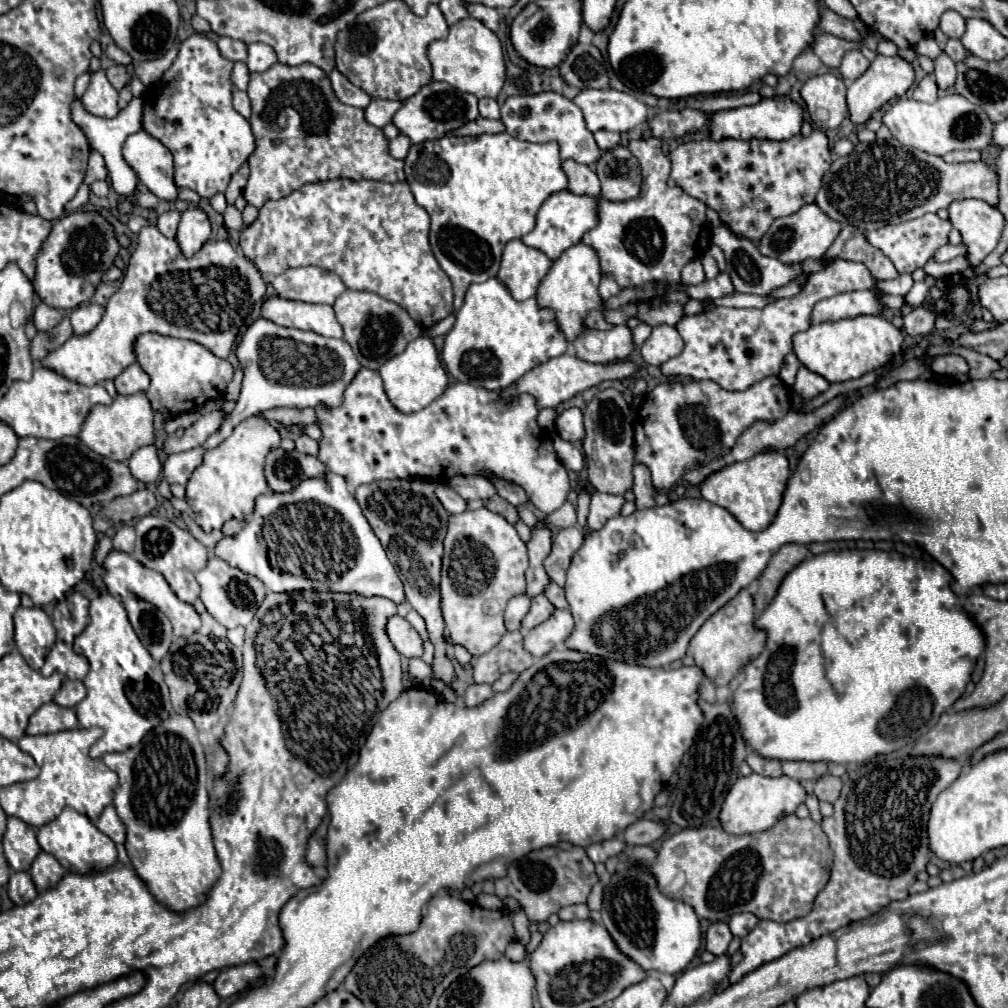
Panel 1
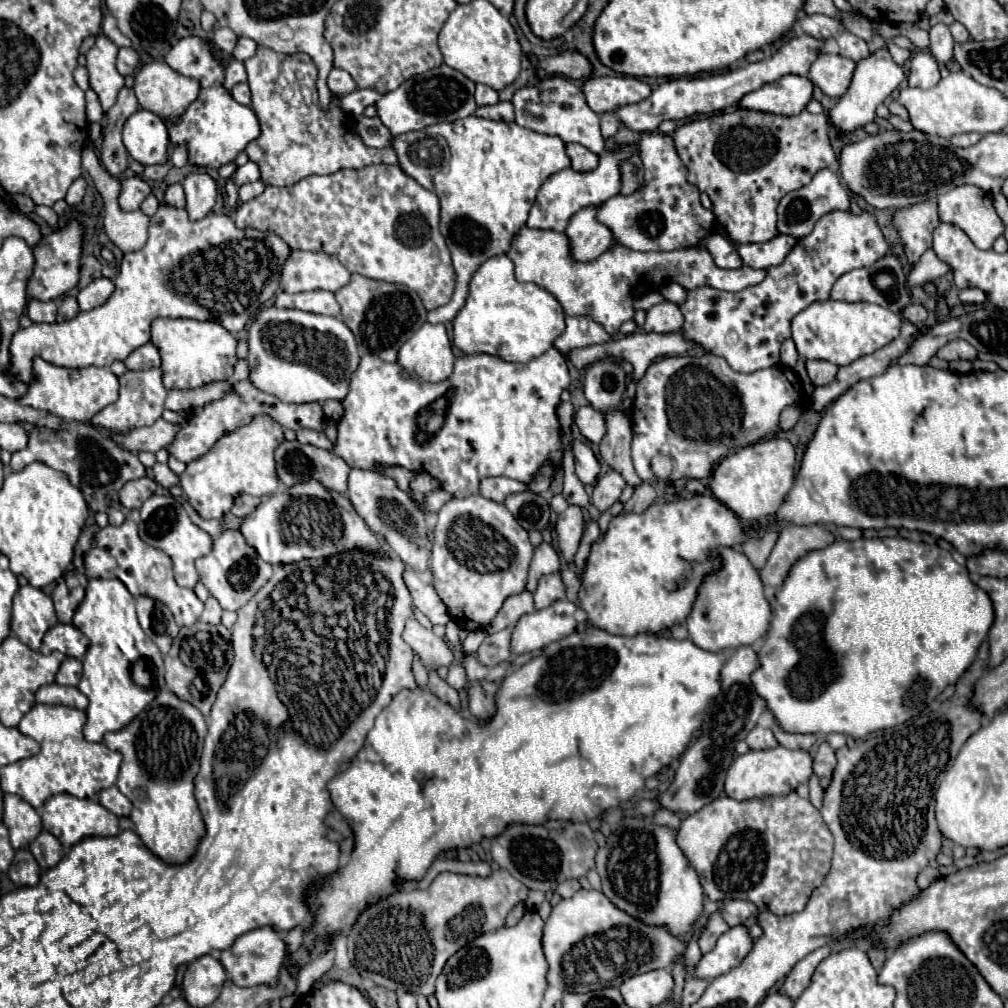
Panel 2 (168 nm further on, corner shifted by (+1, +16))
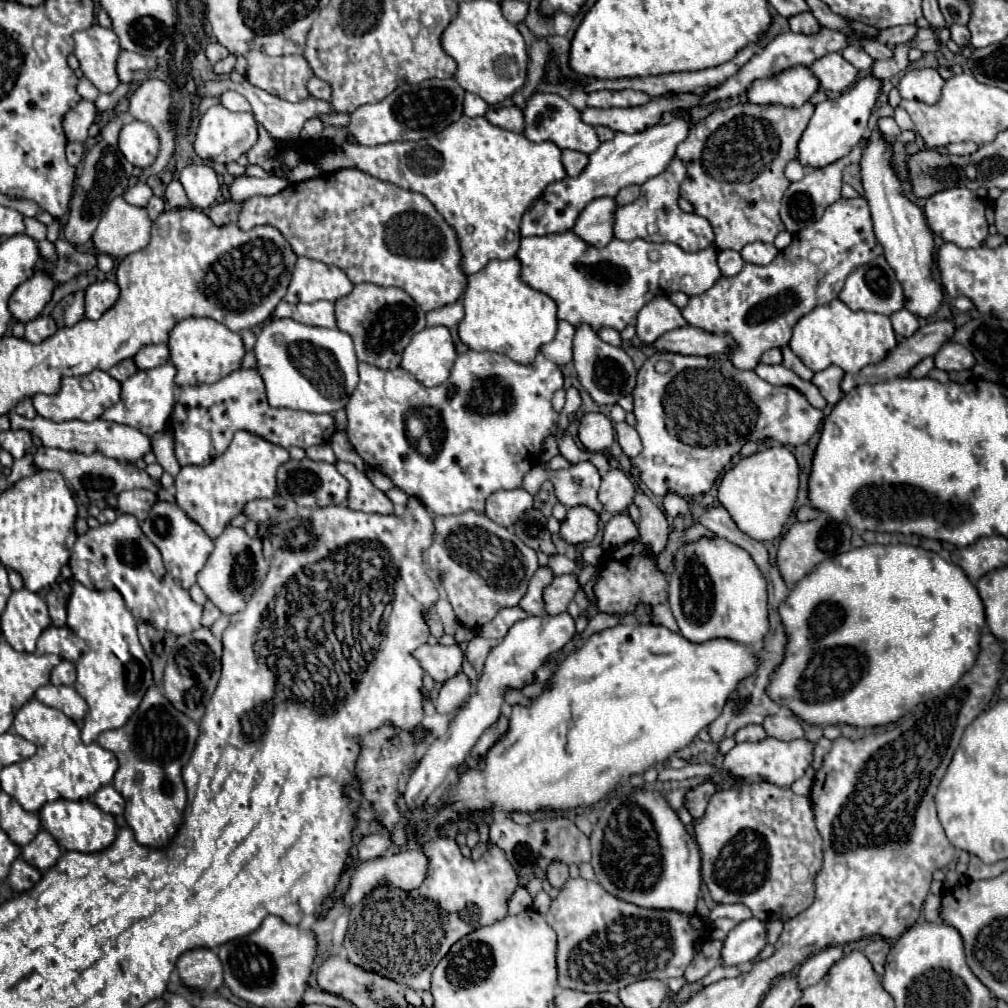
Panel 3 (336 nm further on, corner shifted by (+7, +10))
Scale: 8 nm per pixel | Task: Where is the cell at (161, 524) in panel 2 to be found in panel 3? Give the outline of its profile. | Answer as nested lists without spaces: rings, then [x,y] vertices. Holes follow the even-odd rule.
[[[157,502],[151,512],[149,518],[145,522],[141,522],[141,530],[145,532],[145,536],[161,550],[163,554],[163,562],[167,572],[183,586],[189,588],[197,582],[197,572],[205,566],[207,556],[213,552],[213,540],[205,534],[205,530],[193,522],[177,504],[173,502]]]

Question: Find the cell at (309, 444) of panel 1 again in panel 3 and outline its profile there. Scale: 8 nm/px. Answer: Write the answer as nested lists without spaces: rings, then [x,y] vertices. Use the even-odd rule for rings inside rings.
[[[329,444],[311,446],[311,448],[307,448],[305,452],[307,452],[307,456],[309,456],[311,460],[323,460],[323,462],[329,462],[329,464],[335,464],[335,462],[337,462],[337,458],[335,458],[335,454],[333,454],[333,450],[331,450]]]

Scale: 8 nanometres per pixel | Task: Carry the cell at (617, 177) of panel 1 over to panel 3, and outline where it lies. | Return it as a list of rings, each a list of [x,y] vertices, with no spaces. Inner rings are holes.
[[[627,186],[627,188],[621,188],[619,194],[615,196],[617,204],[623,206],[623,204],[629,204],[629,202],[635,202],[639,198],[639,186]]]

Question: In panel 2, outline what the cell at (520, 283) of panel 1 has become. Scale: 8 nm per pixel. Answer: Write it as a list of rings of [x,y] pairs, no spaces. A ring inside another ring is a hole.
[[[523,226],[513,236],[507,256],[515,264],[515,278],[519,282],[539,284],[561,302],[567,316],[591,316],[603,324],[611,336],[617,336],[621,324],[633,318],[633,300],[643,292],[655,288],[659,290],[665,282],[669,282],[671,274],[673,282],[681,284],[685,290],[693,290],[697,286],[713,286],[727,292],[739,292],[747,286],[755,286],[767,276],[765,270],[747,266],[741,266],[737,270],[721,270],[715,266],[711,254],[701,248],[685,248],[673,252],[633,252],[615,244],[613,250],[607,250],[591,264],[583,264],[571,258],[569,240],[565,234],[553,230],[533,230],[527,226]]]

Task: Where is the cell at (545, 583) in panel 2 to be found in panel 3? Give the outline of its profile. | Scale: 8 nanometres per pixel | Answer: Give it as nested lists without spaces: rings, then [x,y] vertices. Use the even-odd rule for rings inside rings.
[[[573,574],[553,578],[551,586],[545,590],[547,614],[563,614],[577,590],[579,590],[579,582]]]

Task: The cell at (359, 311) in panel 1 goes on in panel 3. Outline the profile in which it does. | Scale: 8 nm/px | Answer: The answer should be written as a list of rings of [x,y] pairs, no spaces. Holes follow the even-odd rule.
[[[357,284],[353,292],[335,302],[337,328],[353,338],[359,362],[373,364],[377,368],[393,370],[401,364],[401,354],[411,338],[425,328],[425,312],[405,290],[383,288],[377,284]]]

